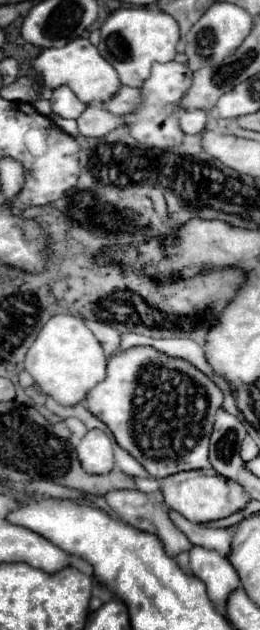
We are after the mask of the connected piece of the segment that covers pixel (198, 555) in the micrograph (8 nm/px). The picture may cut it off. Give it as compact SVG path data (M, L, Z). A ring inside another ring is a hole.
M195 545L189 551L189 557L191 557L191 573L205 583L207 595L213 603L225 605L227 595L231 595L231 591L241 587L237 571L227 561L227 557L221 557L217 551L209 551Z

